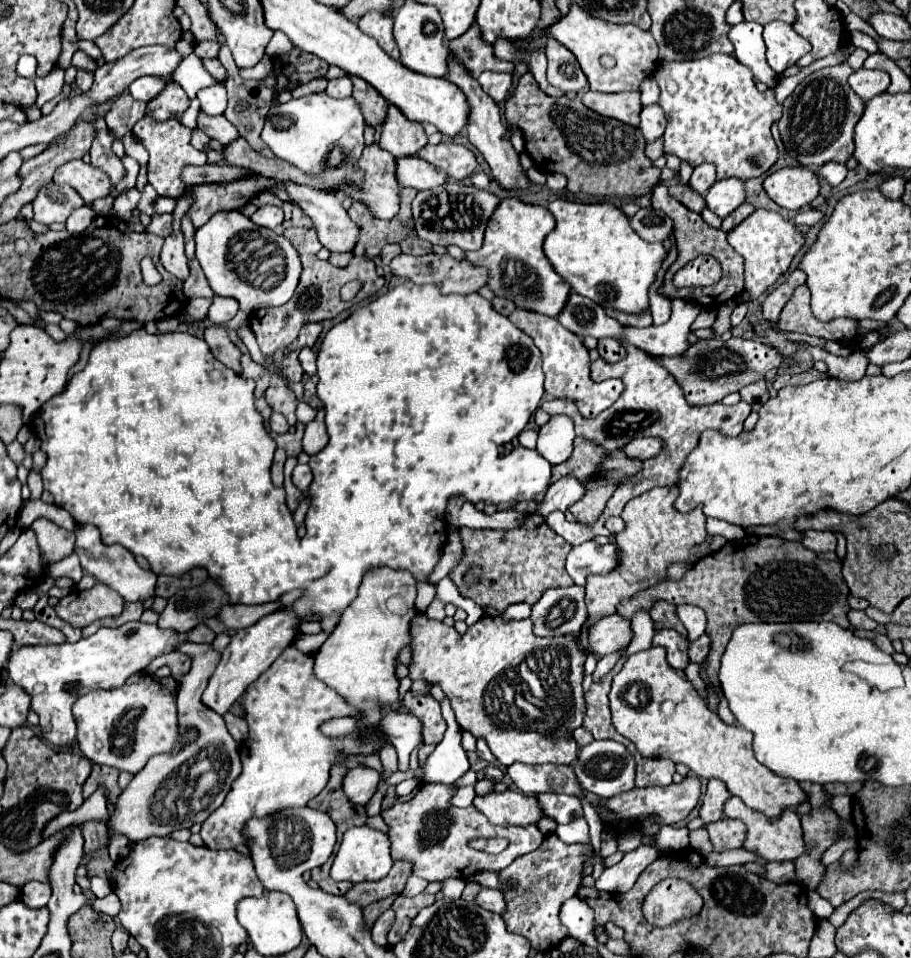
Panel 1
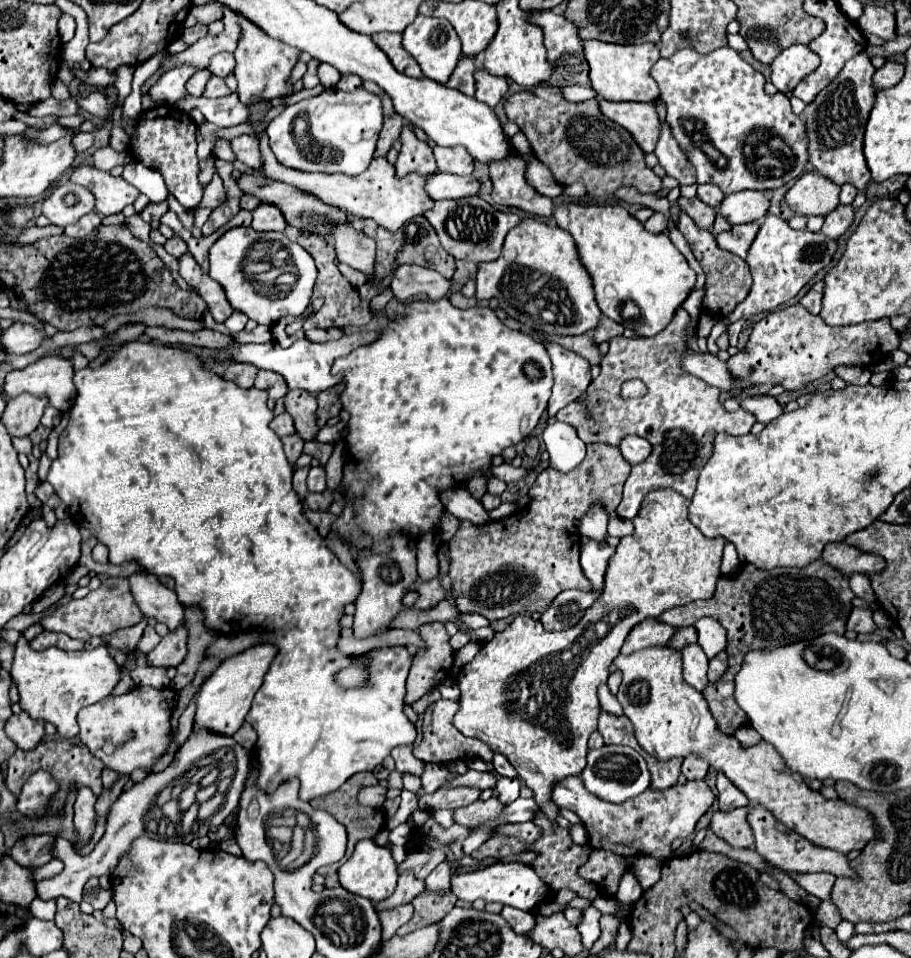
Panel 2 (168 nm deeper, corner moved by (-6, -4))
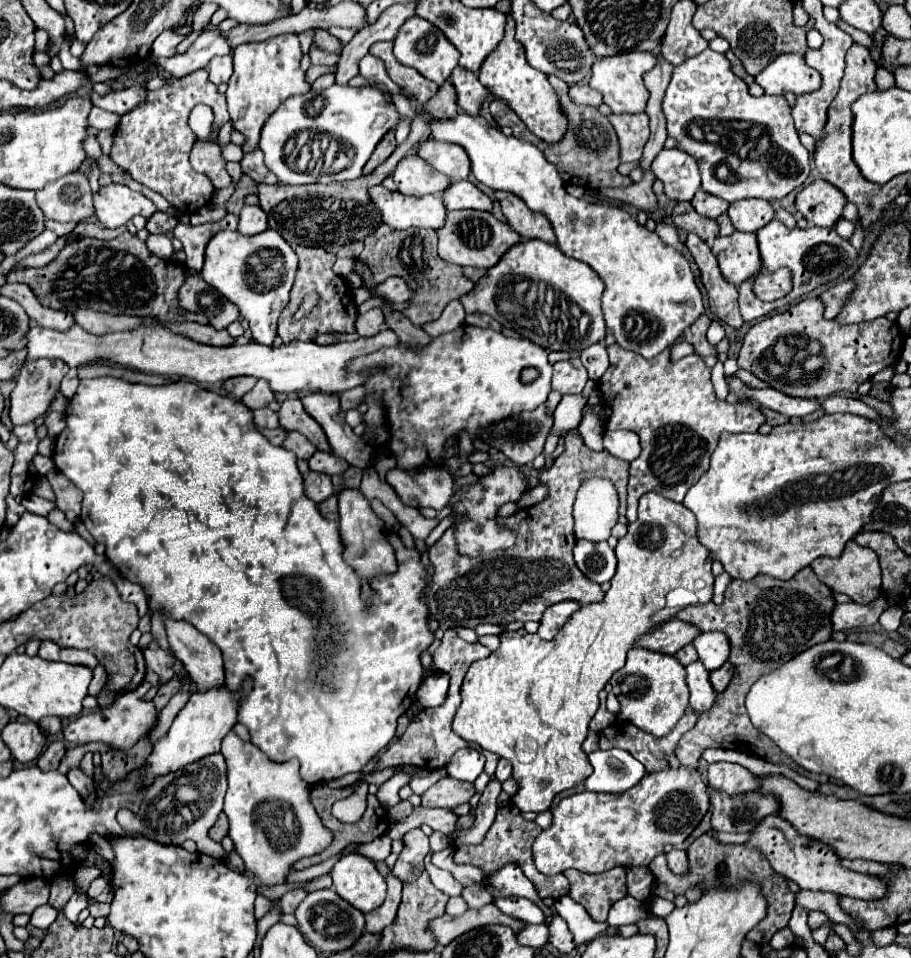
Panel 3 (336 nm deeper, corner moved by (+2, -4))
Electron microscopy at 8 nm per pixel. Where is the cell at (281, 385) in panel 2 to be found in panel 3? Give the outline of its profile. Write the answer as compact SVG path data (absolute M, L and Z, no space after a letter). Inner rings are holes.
M260 379L260 381L256 383L256 387L242 397L242 403L244 403L248 409L272 407L274 401L276 401L276 399L274 399L274 393L272 393L270 387L264 383L264 379Z

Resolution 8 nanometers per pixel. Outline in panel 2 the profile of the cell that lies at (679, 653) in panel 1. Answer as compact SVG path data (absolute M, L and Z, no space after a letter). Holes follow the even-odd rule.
M692 643L690 647L682 647L680 655L682 655L682 667L684 667L684 681L694 689L702 691L708 685L708 679L706 679L708 657L704 655L702 647L698 647L698 643Z

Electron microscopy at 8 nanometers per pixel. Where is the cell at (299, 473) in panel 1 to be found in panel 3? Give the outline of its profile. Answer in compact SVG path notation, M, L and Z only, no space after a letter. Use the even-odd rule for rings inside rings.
M310 471L304 479L304 493L308 499L312 499L314 503L322 503L324 499L328 499L330 495L334 495L332 489L332 481L328 475L324 473L314 473Z

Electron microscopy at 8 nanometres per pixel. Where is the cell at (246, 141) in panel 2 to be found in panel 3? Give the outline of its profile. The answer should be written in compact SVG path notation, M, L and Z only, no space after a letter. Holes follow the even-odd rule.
M256 149L252 153L246 153L240 165L242 165L242 171L246 175L250 175L256 183L266 183L266 185L278 185L280 183L280 179L276 179L276 175L264 165L260 149Z

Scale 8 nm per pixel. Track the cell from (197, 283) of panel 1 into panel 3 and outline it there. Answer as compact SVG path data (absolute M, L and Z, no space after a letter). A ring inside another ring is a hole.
M226 213L224 219L220 219L218 223L206 223L206 225L190 225L190 223L178 223L174 229L174 237L178 237L184 245L184 253L186 253L186 267L192 271L202 271L204 265L204 249L206 243L212 239L212 235L216 235L218 231L224 229L236 229L238 225L238 217L232 213Z

